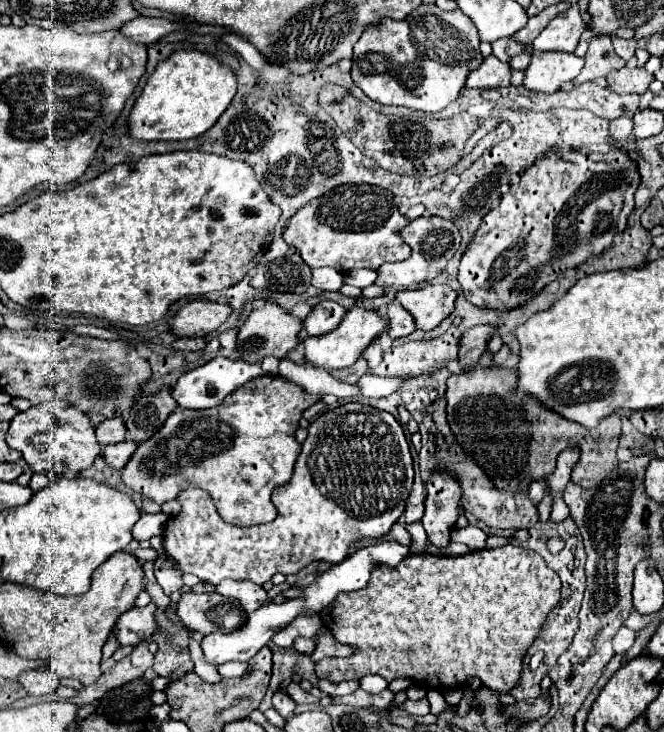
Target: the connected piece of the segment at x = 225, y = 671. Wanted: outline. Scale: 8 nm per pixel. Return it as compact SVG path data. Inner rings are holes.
M232 661L232 663L220 665L220 667L218 667L218 673L220 673L224 679L228 679L228 677L242 677L242 675L246 673L246 667L248 667L248 663L236 663L236 661Z

